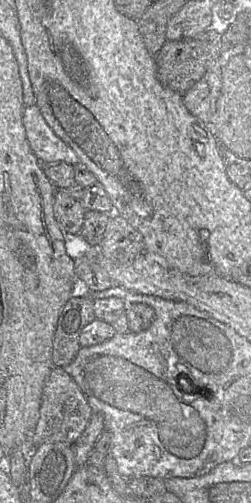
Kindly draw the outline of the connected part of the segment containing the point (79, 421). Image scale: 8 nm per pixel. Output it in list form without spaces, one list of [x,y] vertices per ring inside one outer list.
[[[54,367],[44,385],[40,416],[31,438],[34,449],[46,443],[73,445],[87,427],[92,409],[76,382],[63,368]]]

